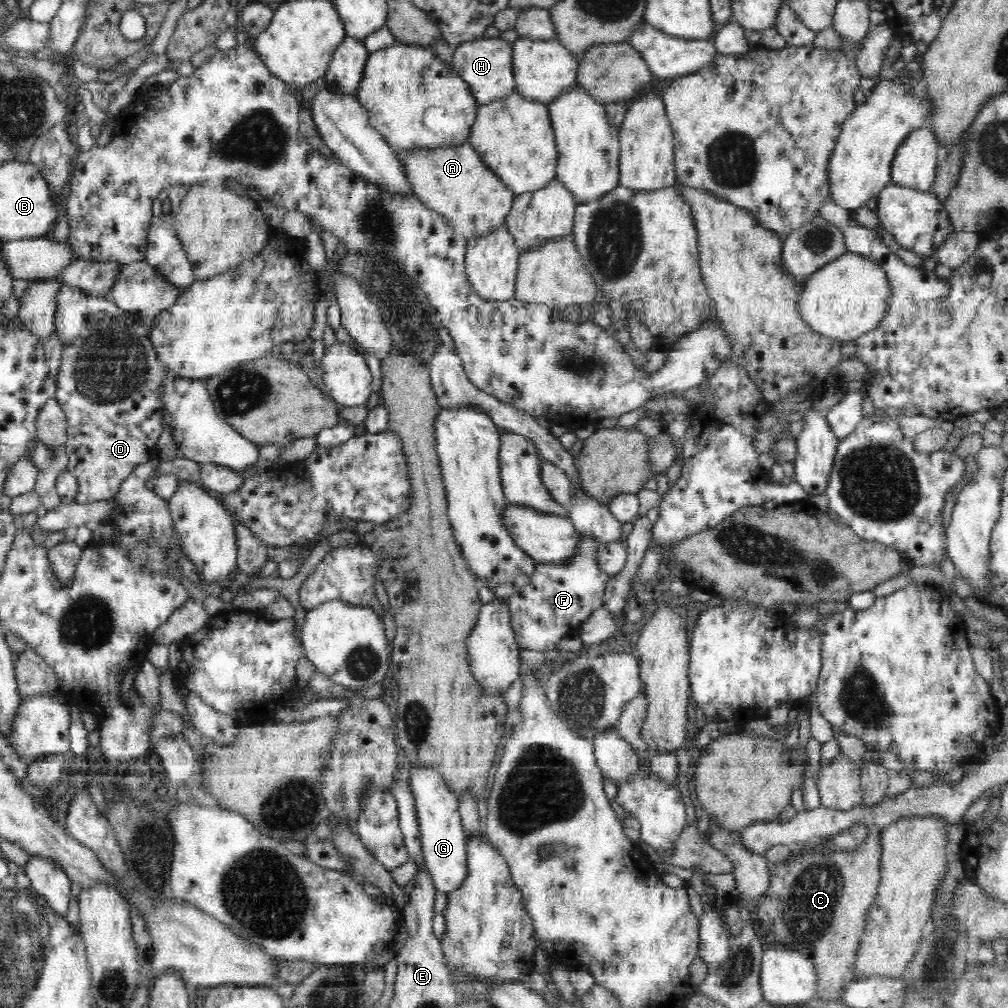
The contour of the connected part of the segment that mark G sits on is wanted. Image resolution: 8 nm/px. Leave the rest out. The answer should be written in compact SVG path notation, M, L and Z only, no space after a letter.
M411 766L409 791L415 802L423 860L437 891L450 894L467 878L467 840L459 814L458 795L440 778L440 771Z

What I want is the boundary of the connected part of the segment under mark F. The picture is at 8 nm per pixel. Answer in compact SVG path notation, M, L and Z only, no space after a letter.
M581 533L581 536L583 543L580 544L580 550L576 552L576 556L572 556L572 560L568 560L566 563L537 563L528 586L524 586L520 592L507 599L511 613L512 630L519 647L537 650L540 653L554 649L562 636L564 636L563 638L568 636L574 638L584 620L590 618L598 608L603 607L603 595L611 576L604 573L597 562L599 545L602 543L584 535L584 533Z

